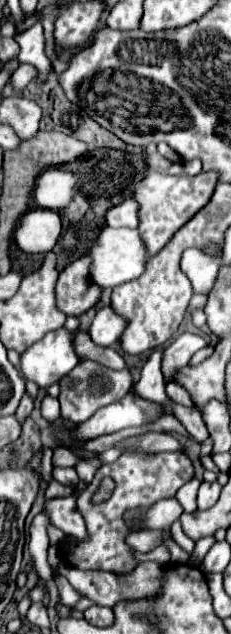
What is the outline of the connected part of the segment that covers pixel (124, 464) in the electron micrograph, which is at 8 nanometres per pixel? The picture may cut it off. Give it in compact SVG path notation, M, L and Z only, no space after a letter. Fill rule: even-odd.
M124 452L116 462L102 466L94 480L78 494L78 506L86 522L86 538L78 540L74 536L66 536L60 544L60 556L72 568L80 570L108 570L108 572L132 572L138 562L134 560L132 548L126 544L126 536L134 532L126 522L126 512L146 512L152 504L162 498L174 498L176 492L194 478L192 460L184 452L158 452L158 454L140 454L140 452ZM110 476L116 482L114 494L104 504L92 504L90 496L98 488L100 480Z

